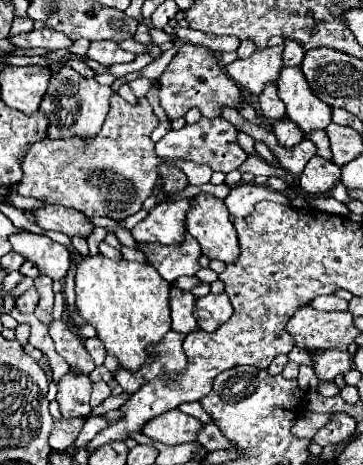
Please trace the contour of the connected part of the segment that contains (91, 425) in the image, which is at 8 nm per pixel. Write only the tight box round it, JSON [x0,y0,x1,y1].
[75,416,109,448]

